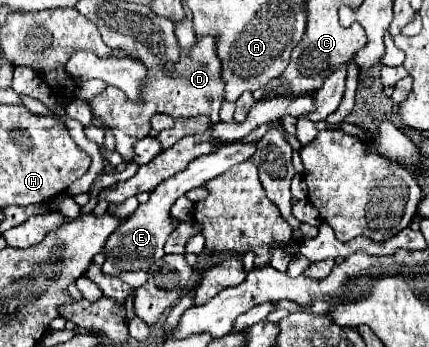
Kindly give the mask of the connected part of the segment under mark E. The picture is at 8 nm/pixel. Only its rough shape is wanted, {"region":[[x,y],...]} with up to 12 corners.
{"region":[[255,144],[221,146],[151,192],[107,238],[103,274],[133,288],[165,256],[179,196],[249,160]]}

